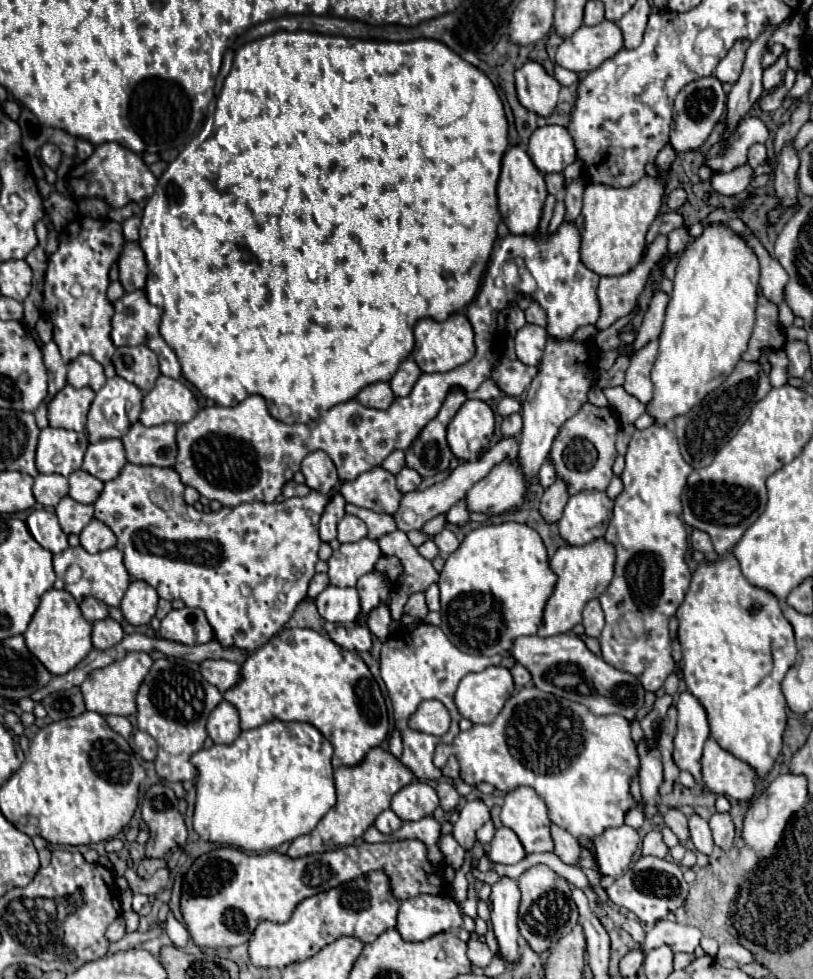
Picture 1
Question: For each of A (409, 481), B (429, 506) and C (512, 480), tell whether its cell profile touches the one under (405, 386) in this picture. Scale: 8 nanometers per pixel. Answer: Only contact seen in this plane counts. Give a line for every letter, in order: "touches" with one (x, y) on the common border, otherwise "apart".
A: apart
B: apart
C: apart

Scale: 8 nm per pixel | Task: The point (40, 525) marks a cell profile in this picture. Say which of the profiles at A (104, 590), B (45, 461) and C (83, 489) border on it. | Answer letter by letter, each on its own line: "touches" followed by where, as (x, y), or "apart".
A: touches (62, 550)
B: apart
C: apart

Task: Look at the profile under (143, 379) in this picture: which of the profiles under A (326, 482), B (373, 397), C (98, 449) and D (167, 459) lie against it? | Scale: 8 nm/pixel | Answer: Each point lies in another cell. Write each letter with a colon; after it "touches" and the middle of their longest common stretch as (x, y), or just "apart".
A: apart
B: apart
C: apart
D: apart

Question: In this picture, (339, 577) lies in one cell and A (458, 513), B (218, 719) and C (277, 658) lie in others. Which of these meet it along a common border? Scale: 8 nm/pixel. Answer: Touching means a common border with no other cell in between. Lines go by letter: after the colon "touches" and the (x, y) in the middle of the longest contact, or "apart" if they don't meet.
A: apart
B: apart
C: apart

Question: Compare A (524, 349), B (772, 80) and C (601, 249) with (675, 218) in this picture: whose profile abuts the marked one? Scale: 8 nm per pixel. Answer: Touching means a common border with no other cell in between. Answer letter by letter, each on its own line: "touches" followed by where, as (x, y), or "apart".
A: apart
B: apart
C: touches (651, 223)

